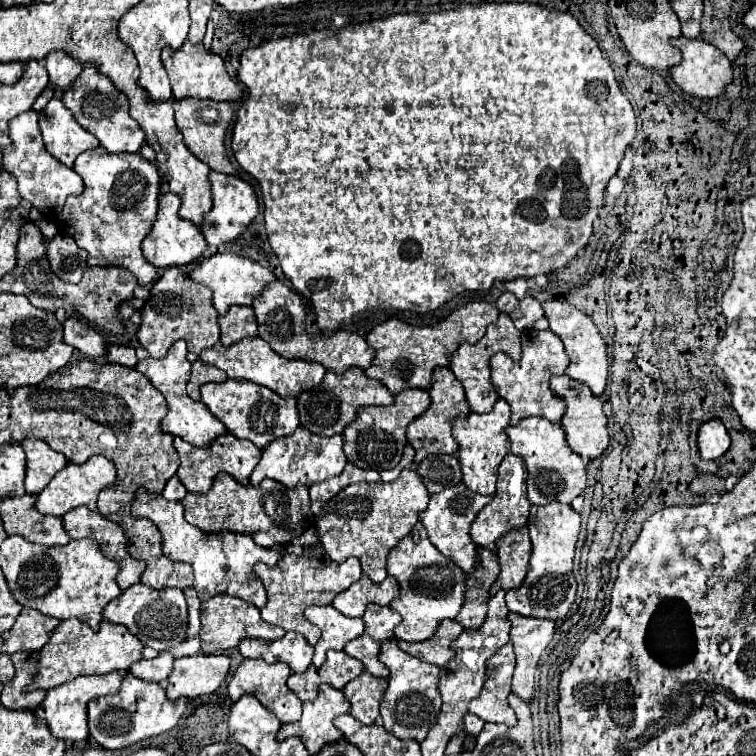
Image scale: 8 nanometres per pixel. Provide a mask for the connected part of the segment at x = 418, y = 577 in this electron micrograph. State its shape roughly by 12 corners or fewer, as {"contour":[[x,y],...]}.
{"contour":[[423,527],[389,551],[395,639],[425,641],[457,617],[465,573]]}

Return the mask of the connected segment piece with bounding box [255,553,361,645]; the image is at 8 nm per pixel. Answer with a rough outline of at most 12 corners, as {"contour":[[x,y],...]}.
{"contour":[[285,553],[257,563],[267,589],[263,621],[303,635],[321,631],[303,617],[333,603],[361,577],[355,557],[339,563]]}

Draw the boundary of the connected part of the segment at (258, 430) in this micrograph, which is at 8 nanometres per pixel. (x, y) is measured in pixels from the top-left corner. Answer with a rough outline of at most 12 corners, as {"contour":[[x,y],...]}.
{"contour":[[251,381],[205,383],[201,401],[259,449],[299,427],[295,399]]}

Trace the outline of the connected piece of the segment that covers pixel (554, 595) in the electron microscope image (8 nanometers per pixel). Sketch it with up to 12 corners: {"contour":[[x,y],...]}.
{"contour":[[533,505],[531,563],[509,611],[563,619],[581,515]]}

